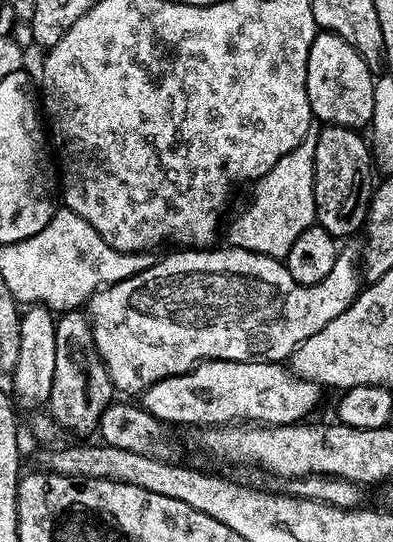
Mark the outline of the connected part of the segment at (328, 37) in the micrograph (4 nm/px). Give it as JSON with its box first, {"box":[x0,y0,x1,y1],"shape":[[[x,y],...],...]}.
{"box":[307,31,376,128],"shape":[[[331,31],[316,34],[307,62],[307,96],[311,114],[320,124],[366,128],[373,117],[375,81],[376,76],[369,65],[365,65],[365,61],[359,56],[357,49],[349,45],[349,41],[337,37]]]}

